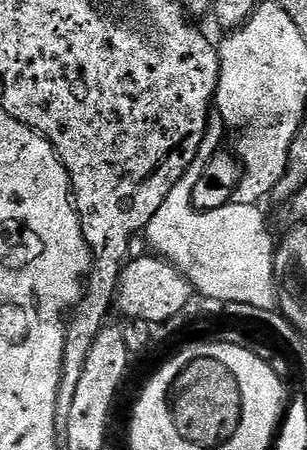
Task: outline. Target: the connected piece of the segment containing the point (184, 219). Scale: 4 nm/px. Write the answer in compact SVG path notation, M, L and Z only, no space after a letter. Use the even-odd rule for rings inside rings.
M207 125L206 135L202 138L192 164L188 164L176 188L168 192L164 204L160 204L160 212L156 212L156 216L152 216L146 225L144 238L150 241L154 249L151 251L167 262L172 262L201 297L273 310L280 302L274 272L276 238L270 235L261 209L233 201L229 206L215 210L194 209L192 192L203 175L206 162L219 153L222 133L224 130L221 125Z

